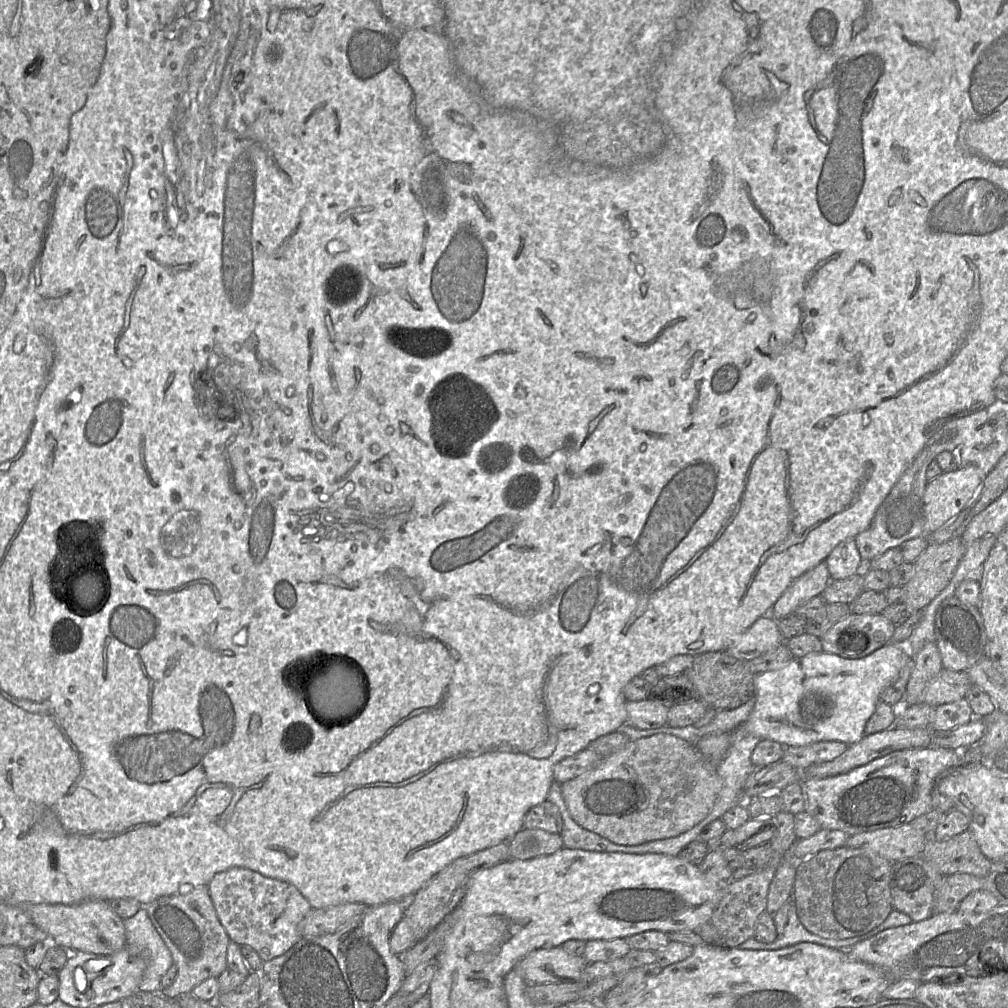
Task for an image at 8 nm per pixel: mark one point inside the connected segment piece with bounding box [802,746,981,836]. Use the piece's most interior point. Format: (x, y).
(895, 789)

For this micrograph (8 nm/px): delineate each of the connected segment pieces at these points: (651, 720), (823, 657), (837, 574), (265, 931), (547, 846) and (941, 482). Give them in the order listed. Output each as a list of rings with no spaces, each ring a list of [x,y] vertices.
[[[655,697],[640,701],[626,701],[627,722],[638,729],[667,725],[670,705]]]
[[[893,642],[858,659],[824,651],[794,657],[780,667],[755,675],[755,705],[745,722],[731,732],[708,734],[694,744],[716,765],[723,760],[735,734],[774,740],[785,747],[831,740],[852,745],[865,735],[865,725],[875,711],[880,694],[897,679],[910,657],[905,644]]]
[[[847,539],[835,547],[825,559],[831,580],[843,580],[862,572],[864,563],[855,539]]]
[[[235,867],[216,874],[207,886],[230,941],[252,947],[264,962],[282,955],[301,939],[300,924],[312,907],[294,885]]]
[[[521,829],[508,840],[510,860],[529,860],[564,847],[561,834],[542,829]]]
[[[971,464],[929,481],[923,497],[925,533],[931,534],[952,521],[973,499],[986,476]]]

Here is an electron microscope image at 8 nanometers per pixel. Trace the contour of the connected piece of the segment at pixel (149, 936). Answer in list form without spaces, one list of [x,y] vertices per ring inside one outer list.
[[[142,906],[138,912],[123,920],[126,931],[126,948],[132,954],[144,954],[147,968],[138,991],[159,992],[161,979],[173,964],[172,954]]]

